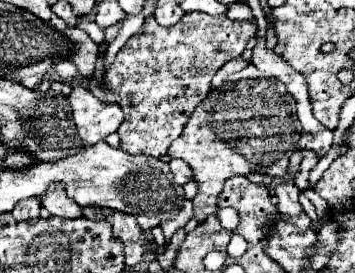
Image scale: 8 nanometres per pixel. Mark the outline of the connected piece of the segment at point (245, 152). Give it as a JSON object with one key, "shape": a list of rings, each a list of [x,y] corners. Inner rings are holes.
{"shape":[[[248,65],[240,73],[226,77],[220,87],[212,87],[212,93],[194,109],[184,125],[182,135],[168,149],[170,157],[178,157],[190,165],[198,183],[198,193],[192,199],[194,215],[204,221],[208,215],[216,213],[216,199],[224,181],[232,175],[248,175],[250,171],[280,179],[274,189],[278,197],[278,212],[292,217],[301,215],[303,208],[298,200],[300,190],[288,178],[290,155],[298,147],[302,133],[300,127],[302,125],[296,117],[296,101],[286,91],[284,83],[274,77],[266,77],[254,65]]]}

